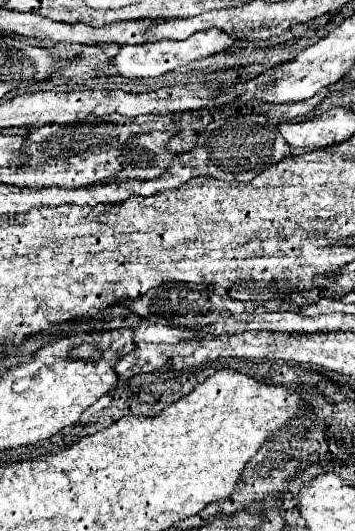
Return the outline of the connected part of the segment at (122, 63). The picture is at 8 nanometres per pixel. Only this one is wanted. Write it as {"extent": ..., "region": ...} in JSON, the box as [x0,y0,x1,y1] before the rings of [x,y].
{"extent":[114,29,236,79],"region":[[[212,29],[212,31],[198,31],[196,35],[190,35],[184,41],[168,41],[166,39],[166,41],[158,41],[158,43],[146,43],[146,45],[124,45],[120,49],[120,53],[114,57],[114,67],[118,69],[120,75],[124,75],[128,79],[156,77],[156,75],[170,73],[170,71],[186,65],[186,63],[200,61],[200,59],[206,59],[210,55],[228,51],[234,43],[236,43],[236,39],[232,39],[224,31]]]}

